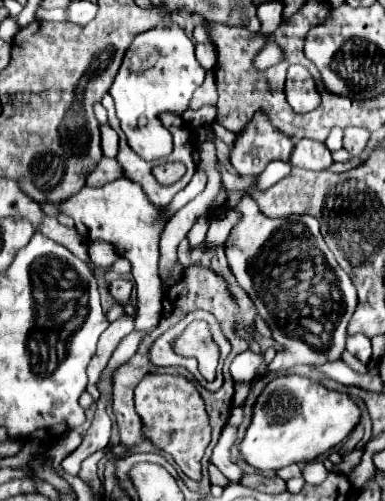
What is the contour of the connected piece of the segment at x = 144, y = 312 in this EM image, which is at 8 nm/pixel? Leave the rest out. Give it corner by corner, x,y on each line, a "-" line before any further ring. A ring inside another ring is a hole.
117,179
103,187
89,187
85,185
79,193
69,197
63,205
43,205
45,215
55,217
59,211
73,217
77,233
89,241
105,241
115,247
115,251
127,257
133,265
133,279
137,285
137,317
135,329
143,331
159,323
161,319
161,279
159,279
159,241
161,233
167,225
165,211
167,207
153,205
147,195
143,193
141,185
129,179

